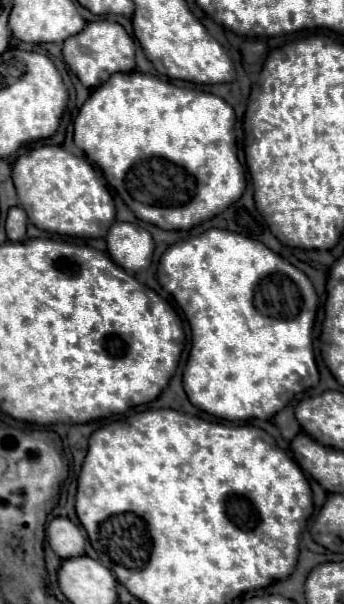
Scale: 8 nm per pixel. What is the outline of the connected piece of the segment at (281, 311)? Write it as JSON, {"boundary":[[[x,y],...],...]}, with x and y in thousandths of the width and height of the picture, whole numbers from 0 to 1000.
{"boundary":[[[613,377],[613,381],[596,381],[590,387],[578,387],[567,394],[503,404],[468,424],[468,434],[462,434],[462,444],[456,444],[456,460],[462,460],[462,470],[474,474],[474,480],[485,480],[509,493],[509,500],[520,503],[520,510],[532,513],[532,520],[538,520],[549,540],[555,540],[561,573],[555,573],[555,583],[549,583],[544,606],[532,613],[532,642],[538,642],[555,669],[573,672],[578,679],[663,697],[721,697],[724,692],[782,695],[782,692],[794,692],[794,685],[823,679],[840,669],[840,662],[852,662],[858,652],[927,636],[927,616],[922,616],[922,606],[916,606],[910,566],[904,566],[910,530],[916,530],[916,513],[922,513],[916,477],[875,447],[863,447],[852,437],[823,430],[811,421],[788,417],[770,404],[759,404],[747,397],[730,397],[730,394],[718,394],[706,387],[689,387],[689,384]]]}

